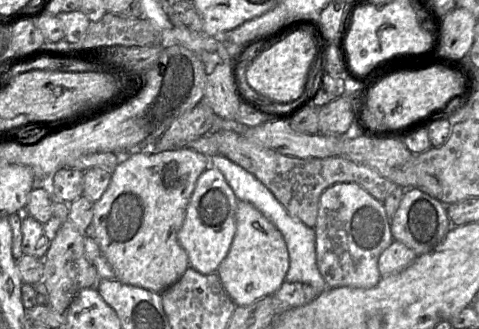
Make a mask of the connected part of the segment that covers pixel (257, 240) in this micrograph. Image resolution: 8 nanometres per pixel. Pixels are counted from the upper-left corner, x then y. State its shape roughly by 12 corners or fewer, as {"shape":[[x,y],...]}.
{"shape":[[238,201],[236,232],[216,273],[235,305],[279,290],[281,232]]}

